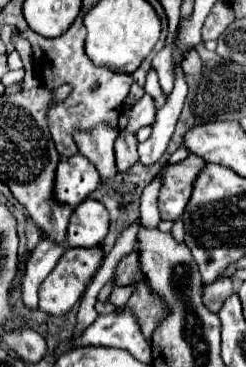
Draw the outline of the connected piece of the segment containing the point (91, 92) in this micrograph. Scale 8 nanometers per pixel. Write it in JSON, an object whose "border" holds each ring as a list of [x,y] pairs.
{"border":[[[78,17],[72,23],[72,27],[60,37],[48,39],[48,37],[34,33],[32,29],[24,31],[22,37],[26,37],[32,45],[34,71],[46,87],[60,87],[62,83],[72,85],[70,97],[64,103],[50,107],[50,111],[48,111],[50,133],[52,133],[52,139],[58,147],[58,153],[62,157],[72,157],[78,153],[78,147],[74,147],[74,137],[72,137],[74,129],[90,129],[102,121],[110,123],[114,127],[118,125],[118,115],[122,111],[122,103],[124,103],[134,79],[128,73],[116,73],[108,67],[96,67],[88,59],[88,55],[84,53],[86,27],[82,23],[82,17]]]}

